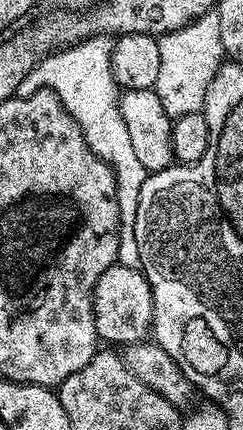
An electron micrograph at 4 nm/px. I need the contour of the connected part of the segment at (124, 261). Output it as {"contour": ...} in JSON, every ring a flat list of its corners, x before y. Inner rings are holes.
{"contour":[[108,34,89,37,77,45,68,46,48,55,23,79,16,96,30,97,37,90,49,89,60,100,68,115,80,127,84,141,91,153,109,164,117,178,117,207,120,211,120,249,118,264,132,269,141,268,141,256,135,242,134,221,138,209,138,195,148,177,143,163,136,158,128,137,127,123,121,111,121,89,110,70,114,38]]}

